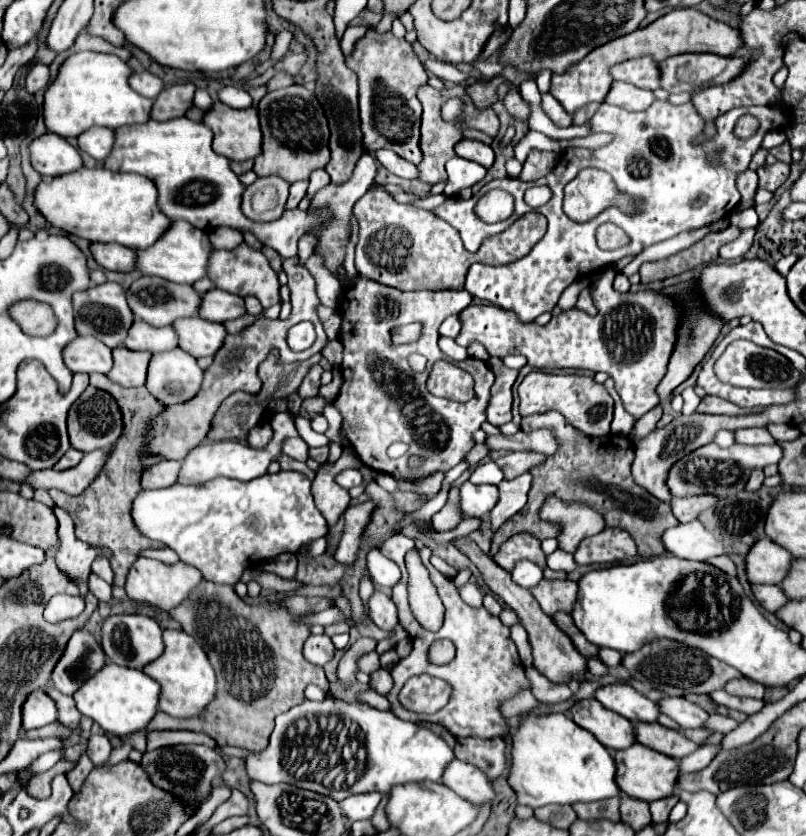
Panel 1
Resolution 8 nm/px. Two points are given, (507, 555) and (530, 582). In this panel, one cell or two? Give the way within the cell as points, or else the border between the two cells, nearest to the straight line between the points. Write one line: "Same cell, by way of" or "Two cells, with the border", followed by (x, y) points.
Two cells, with the border (511, 573), (516, 564), (519, 564), (522, 560), (529, 560), (537, 564), (537, 567), (543, 569)

